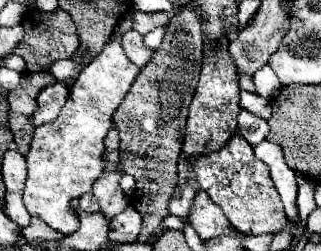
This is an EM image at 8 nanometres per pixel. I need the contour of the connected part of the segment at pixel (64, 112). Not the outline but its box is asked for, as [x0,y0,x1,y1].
[24,16,140,234]

